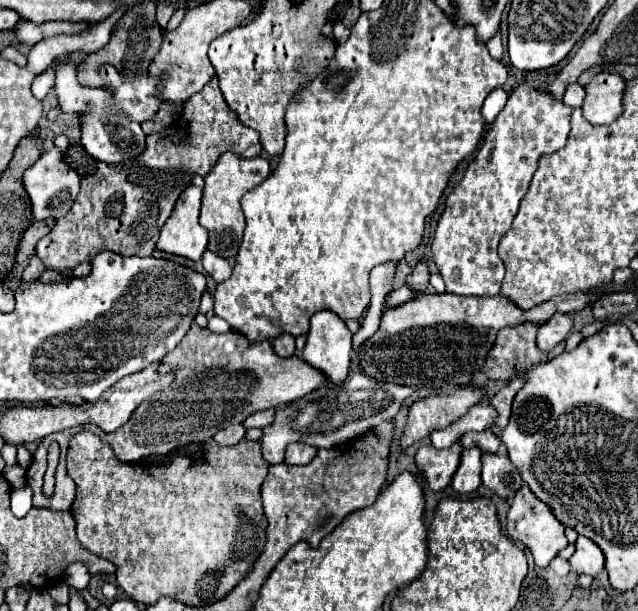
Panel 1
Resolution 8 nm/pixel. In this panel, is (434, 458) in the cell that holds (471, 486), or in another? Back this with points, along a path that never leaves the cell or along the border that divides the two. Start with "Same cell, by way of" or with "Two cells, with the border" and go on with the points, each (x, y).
Two cells, with the border (451, 485), (451, 480), (453, 479), (453, 476), (456, 475), (457, 468), (460, 468), (461, 465), (462, 449)

